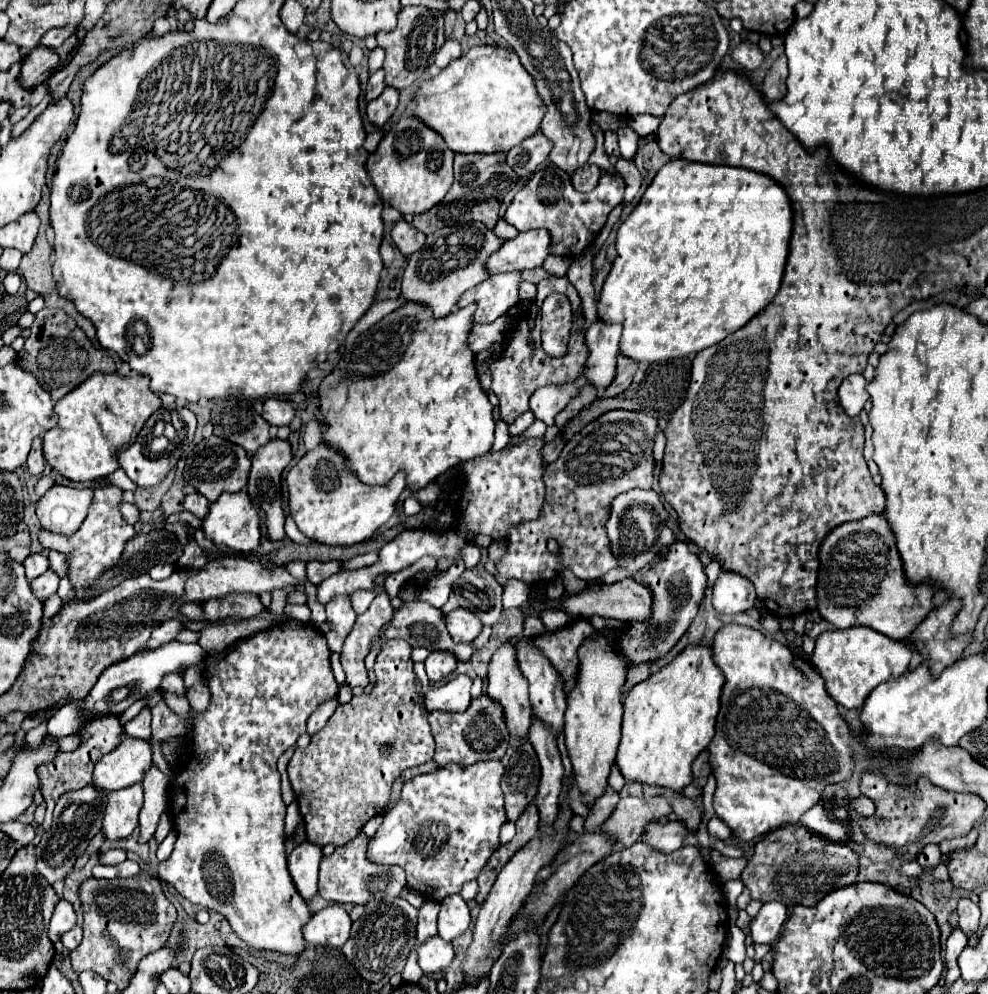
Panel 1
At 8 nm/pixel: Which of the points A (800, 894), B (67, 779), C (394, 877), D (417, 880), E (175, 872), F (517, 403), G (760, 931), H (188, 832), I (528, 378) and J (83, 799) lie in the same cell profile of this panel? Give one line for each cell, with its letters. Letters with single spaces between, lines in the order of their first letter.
A
B
C
D
E H
F I
G
J

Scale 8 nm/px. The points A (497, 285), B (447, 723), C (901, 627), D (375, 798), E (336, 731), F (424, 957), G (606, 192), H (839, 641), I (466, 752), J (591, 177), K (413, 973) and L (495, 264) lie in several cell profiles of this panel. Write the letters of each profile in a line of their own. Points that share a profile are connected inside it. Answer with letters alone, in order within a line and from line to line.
A
B I
C
D E
F
G
H
J
K
L

